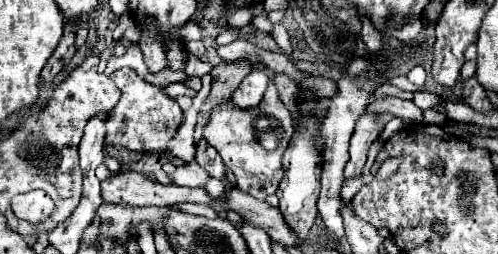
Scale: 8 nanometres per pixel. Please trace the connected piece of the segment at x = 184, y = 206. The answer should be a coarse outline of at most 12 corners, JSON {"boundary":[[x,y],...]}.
{"boundary":[[180,203],[180,211],[206,217],[218,217],[210,207],[193,203]]}

